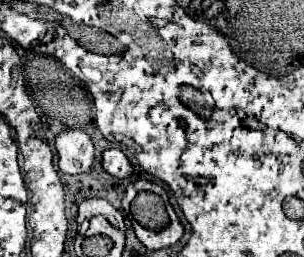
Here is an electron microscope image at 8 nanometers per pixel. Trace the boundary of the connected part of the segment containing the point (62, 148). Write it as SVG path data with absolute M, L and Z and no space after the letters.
M67 130L55 138L59 154L59 170L63 174L85 174L95 160L95 148L91 138L83 130Z

